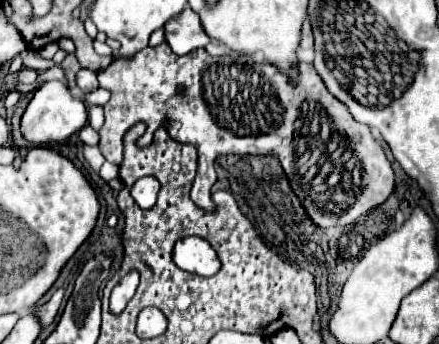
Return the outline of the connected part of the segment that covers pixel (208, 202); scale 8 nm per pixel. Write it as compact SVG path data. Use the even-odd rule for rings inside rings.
M165 42L153 48L147 46L131 58L115 58L109 68L99 72L99 86L111 90L111 100L105 104L105 124L99 130L99 150L105 160L113 164L121 162L123 134L135 122L143 120L146 124L143 140L151 140L155 130L167 124L167 132L177 142L193 144L199 152L199 168L191 188L191 200L207 212L215 210L211 198L211 188L217 181L217 178L213 178L212 170L215 156L233 152L277 152L277 156L281 156L281 166L289 178L289 184L301 196L301 204L305 210L309 210L309 218L313 218L313 222L317 222L321 228L353 224L359 216L385 202L385 198L389 198L395 188L393 168L381 144L373 138L369 126L357 122L345 104L329 94L313 64L297 62L297 84L293 84L283 70L267 62L251 62L245 56L237 56L235 60L231 56L213 58L201 48L185 56L177 56ZM179 86L185 86L185 92L179 94Z

